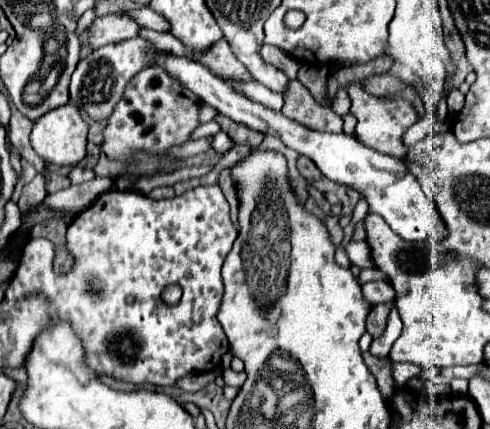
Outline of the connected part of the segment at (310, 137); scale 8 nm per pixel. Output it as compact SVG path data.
M174 54L162 56L158 62L160 62L160 66L164 66L170 72L170 76L178 76L178 80L182 80L182 84L186 84L186 88L190 88L194 94L202 96L202 100L208 106L218 108L222 114L230 116L232 120L242 122L254 130L260 130L262 134L278 136L288 148L294 148L298 154L308 156L326 178L362 194L366 198L370 210L380 214L386 220L386 224L400 238L404 238L408 242L434 242L436 244L448 236L446 224L440 218L436 206L426 198L418 180L408 172L408 168L402 160L374 152L372 148L360 144L354 136L346 136L344 132L342 134L326 134L326 132L310 130L304 124L286 118L282 112L274 112L274 110L266 108L264 104L250 100L242 92L224 84L220 78L216 78L208 68L204 68L198 62L192 62L188 58L180 58Z

